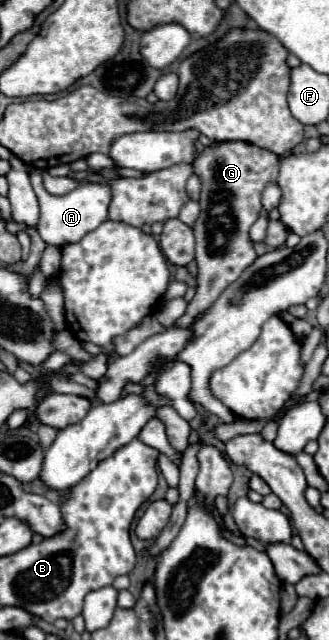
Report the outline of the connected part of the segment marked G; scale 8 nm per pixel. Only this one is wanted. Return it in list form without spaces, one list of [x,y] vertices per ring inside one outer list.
[[[213,141],[195,157],[193,173],[201,179],[201,215],[193,223],[193,233],[197,239],[195,261],[199,267],[197,291],[189,301],[187,311],[173,323],[173,327],[191,327],[195,317],[207,311],[221,291],[257,259],[249,229],[263,211],[263,189],[269,183],[277,183],[279,165],[281,157],[277,153],[249,141]]]

